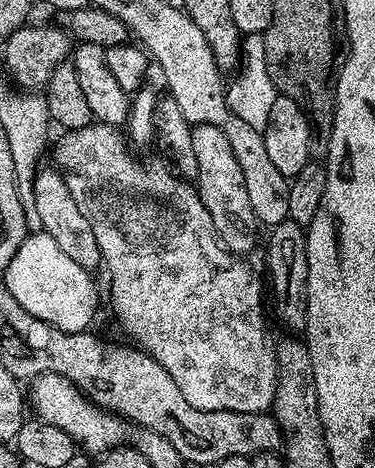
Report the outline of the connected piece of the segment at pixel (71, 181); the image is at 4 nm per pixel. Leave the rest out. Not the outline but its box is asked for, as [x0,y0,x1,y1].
[55,122,276,413]

